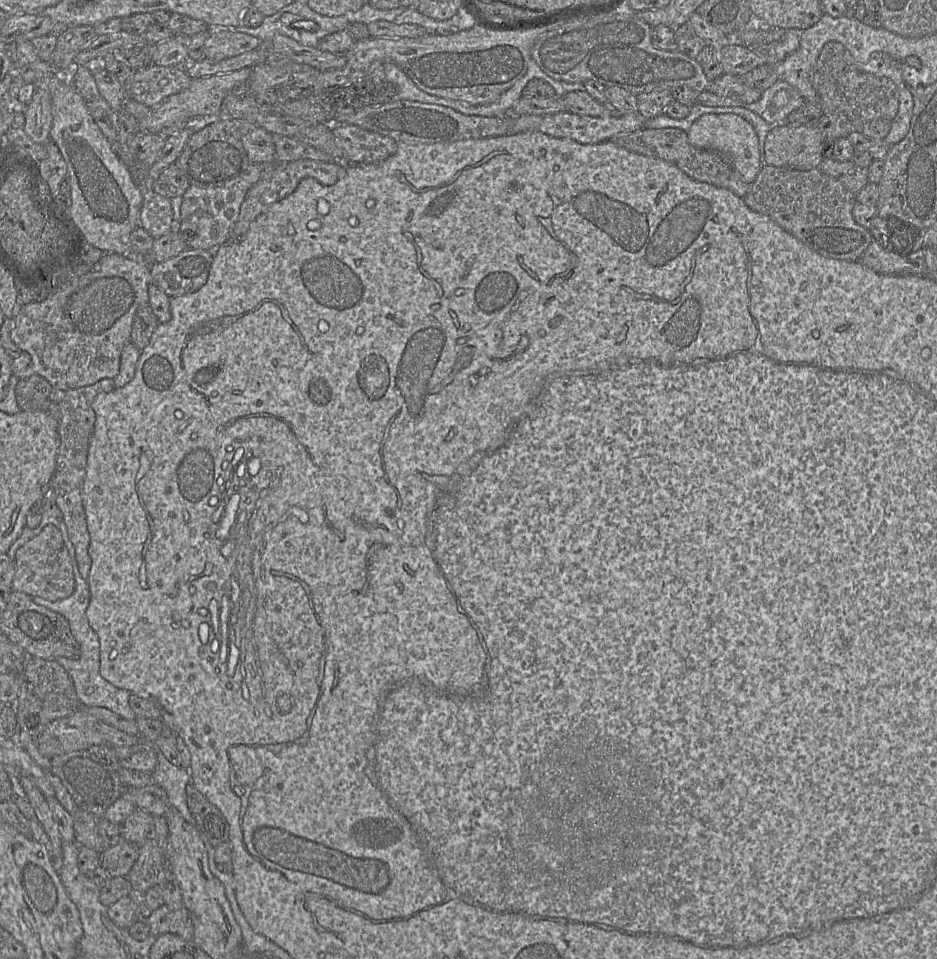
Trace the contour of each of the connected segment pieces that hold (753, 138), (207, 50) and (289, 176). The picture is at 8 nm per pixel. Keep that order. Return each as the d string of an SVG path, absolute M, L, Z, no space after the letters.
M733 113L726 114L705 114L698 118L688 131L689 143L700 149L707 149L714 151L729 161L734 171L741 177L741 179L752 184L756 179L761 169L761 158L759 153L759 141L754 127L739 115Z
M211 28L204 44L204 56L213 61L224 60L257 49L261 43L249 34Z
M295 160L275 162L273 168L248 190L240 207L238 218L230 231L227 242L240 241L246 235L250 224L272 204L284 199L295 191L298 184L305 178L314 178L324 186L335 184L345 174L345 163L340 161L320 162L314 160Z

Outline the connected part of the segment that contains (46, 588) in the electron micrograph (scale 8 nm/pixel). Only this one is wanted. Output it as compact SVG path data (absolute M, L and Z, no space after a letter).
M52 524L46 525L37 536L17 550L14 565L12 591L49 601L66 599L74 592L75 579L70 556L61 532Z

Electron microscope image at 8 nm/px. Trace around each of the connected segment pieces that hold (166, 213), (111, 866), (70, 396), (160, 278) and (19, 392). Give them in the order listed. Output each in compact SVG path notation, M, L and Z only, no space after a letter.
M148 193L140 211L140 226L153 238L171 232L173 212L170 199Z
M125 839L101 853L101 865L110 878L128 876L139 857L140 846Z
M104 378L89 386L59 392L60 419L58 433L60 446L56 459L56 470L50 481L50 487L56 494L56 504L63 514L68 536L75 549L75 557L80 574L86 580L91 569L89 554L90 535L87 529L81 491L86 475L89 443L93 435L96 419L95 412L92 409L92 402L98 394L108 393L114 389L114 379Z
M187 249L163 262L149 264L152 283L169 297L195 292L206 283L212 259L213 251Z
M34 374L19 380L15 396L21 411L48 411L56 391L45 378Z

